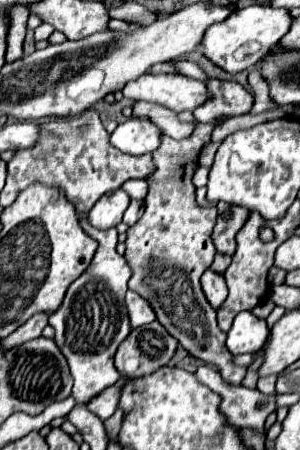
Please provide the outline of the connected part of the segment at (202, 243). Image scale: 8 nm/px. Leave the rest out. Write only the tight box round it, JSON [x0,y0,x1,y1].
[125,111,247,385]

